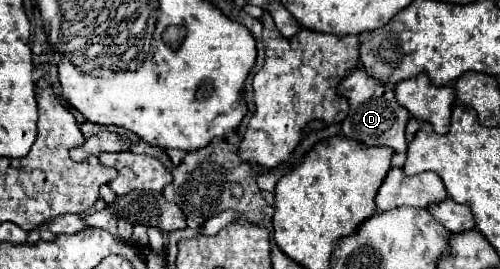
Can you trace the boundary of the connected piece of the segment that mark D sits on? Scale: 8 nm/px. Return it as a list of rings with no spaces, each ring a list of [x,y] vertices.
[[[357,67],[349,71],[349,75],[341,81],[339,93],[349,99],[351,111],[347,119],[343,121],[343,135],[357,139],[365,145],[387,145],[393,151],[407,151],[407,139],[405,139],[405,125],[409,119],[409,111],[401,107],[395,99],[395,91],[381,83],[379,79],[373,79],[369,71],[365,73],[363,67]]]

